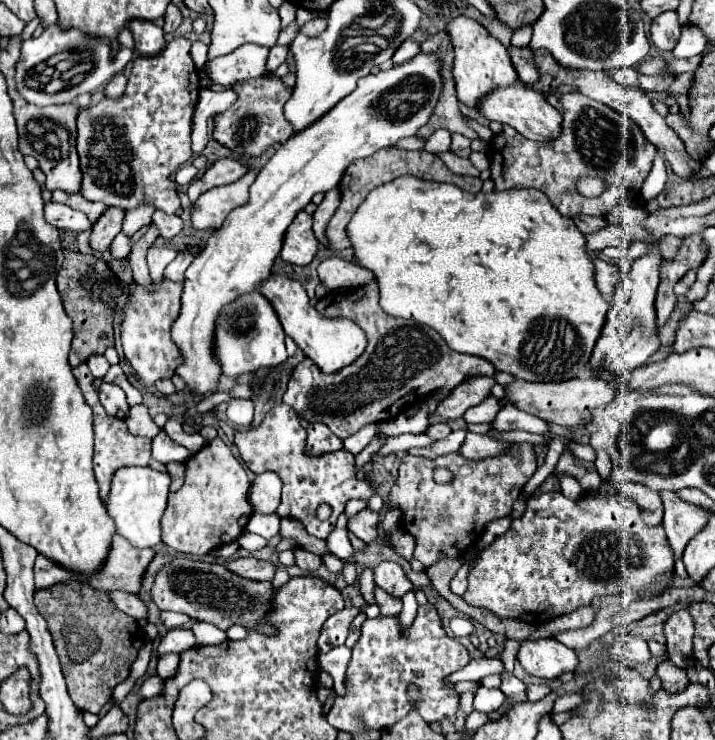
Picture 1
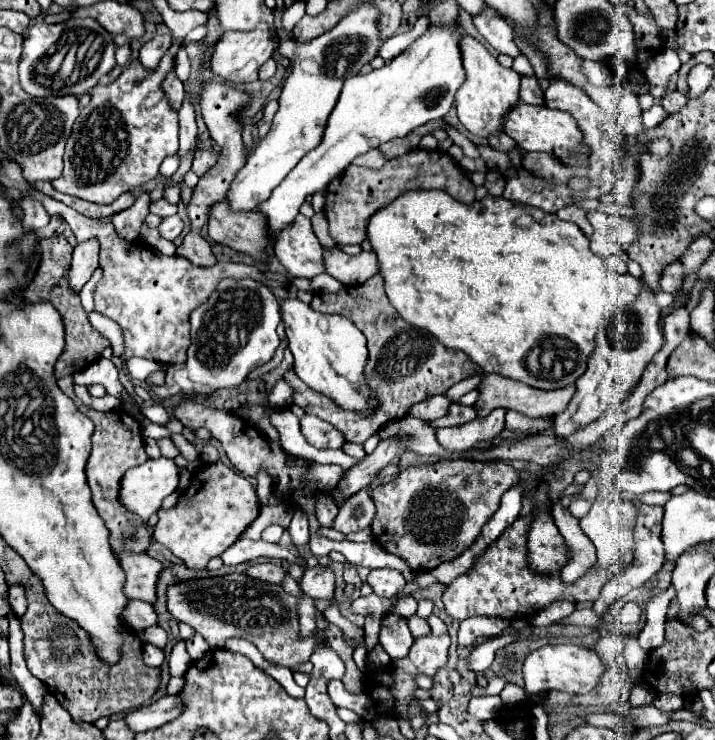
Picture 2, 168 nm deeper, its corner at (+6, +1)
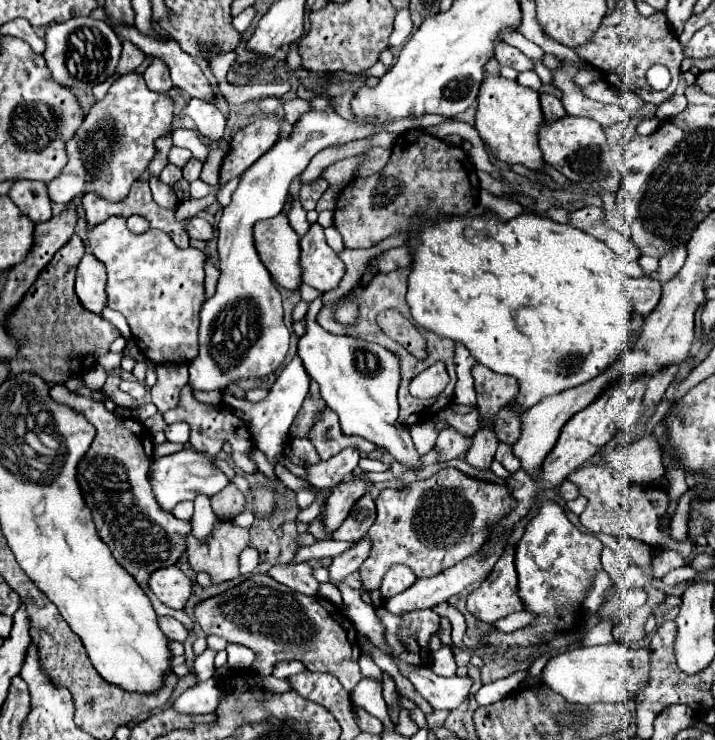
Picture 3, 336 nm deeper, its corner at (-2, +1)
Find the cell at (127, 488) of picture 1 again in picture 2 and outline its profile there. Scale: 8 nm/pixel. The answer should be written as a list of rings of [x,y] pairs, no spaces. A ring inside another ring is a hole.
[[[160,457],[160,459],[148,459],[146,463],[132,467],[124,473],[120,479],[120,491],[118,491],[118,501],[128,513],[138,515],[142,521],[148,521],[162,505],[164,497],[168,497],[174,489],[178,487],[178,467],[174,465],[172,459]]]

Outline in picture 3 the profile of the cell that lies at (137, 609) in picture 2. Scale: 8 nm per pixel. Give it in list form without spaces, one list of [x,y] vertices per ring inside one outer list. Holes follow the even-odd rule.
[[[158,617],[158,625],[160,625],[160,629],[166,633],[166,637],[172,639],[172,641],[184,643],[184,641],[188,639],[186,627],[182,627],[180,621],[176,621],[176,619],[172,619],[172,617]]]

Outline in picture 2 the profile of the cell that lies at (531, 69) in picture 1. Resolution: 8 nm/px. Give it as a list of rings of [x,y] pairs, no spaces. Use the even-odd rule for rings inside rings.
[[[536,75],[532,77],[522,77],[522,83],[520,83],[520,99],[524,103],[530,103],[530,105],[542,105],[542,89],[538,85],[538,79]]]

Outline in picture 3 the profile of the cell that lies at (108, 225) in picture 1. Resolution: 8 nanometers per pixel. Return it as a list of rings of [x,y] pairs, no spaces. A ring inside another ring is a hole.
[[[86,253],[78,265],[76,295],[80,303],[92,313],[100,315],[106,307],[106,269],[104,263],[92,257],[92,253]]]

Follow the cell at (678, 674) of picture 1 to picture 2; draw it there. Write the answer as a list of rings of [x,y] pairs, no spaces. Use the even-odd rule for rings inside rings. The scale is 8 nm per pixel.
[[[658,693],[654,705],[656,705],[660,711],[668,713],[668,711],[680,709],[680,707],[684,705],[684,699],[682,699],[680,695],[672,695],[672,693]]]

